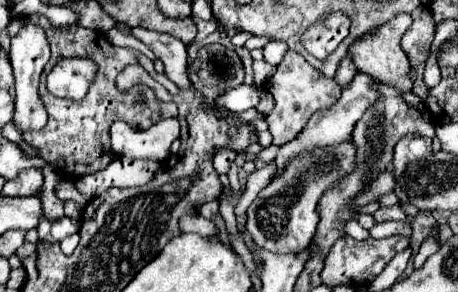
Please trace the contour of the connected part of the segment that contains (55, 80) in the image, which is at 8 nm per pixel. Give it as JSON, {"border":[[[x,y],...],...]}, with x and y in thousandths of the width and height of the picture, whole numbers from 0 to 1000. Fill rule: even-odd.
{"border":[[[192,192],[127,205],[127,219],[105,253],[105,308],[127,336],[179,342],[197,301],[197,274],[205,274],[210,233],[214,226]]]}

